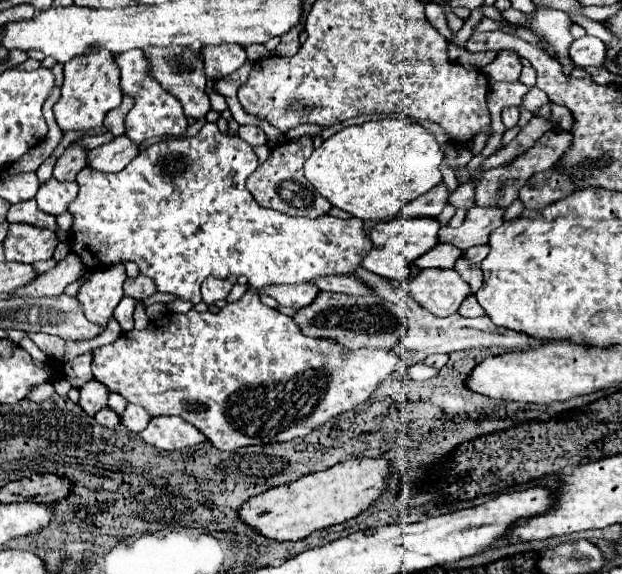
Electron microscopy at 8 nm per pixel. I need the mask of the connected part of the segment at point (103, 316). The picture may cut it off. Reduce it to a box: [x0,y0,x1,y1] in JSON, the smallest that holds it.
[76,265,124,329]

